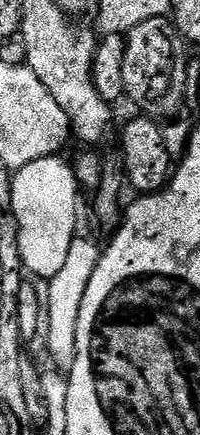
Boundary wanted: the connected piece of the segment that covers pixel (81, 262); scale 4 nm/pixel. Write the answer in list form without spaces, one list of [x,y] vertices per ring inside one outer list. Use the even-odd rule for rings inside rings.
[[[82,235],[75,236],[68,250],[64,267],[48,281],[50,290],[46,293],[46,349],[54,360],[55,370],[68,371],[76,363],[76,327],[80,323],[80,303],[84,303],[84,291],[88,291],[88,282],[92,280],[92,271],[96,271],[100,256],[100,245]]]

